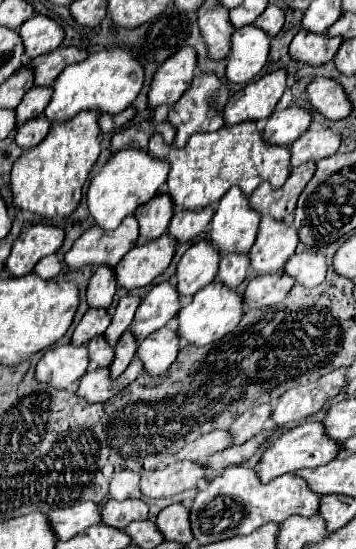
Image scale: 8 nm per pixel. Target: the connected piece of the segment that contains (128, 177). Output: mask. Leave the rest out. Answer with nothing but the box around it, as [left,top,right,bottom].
[87,149,169,231]

